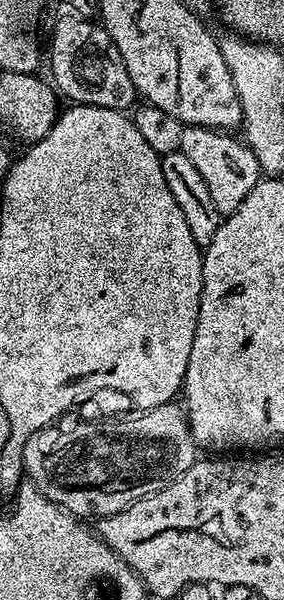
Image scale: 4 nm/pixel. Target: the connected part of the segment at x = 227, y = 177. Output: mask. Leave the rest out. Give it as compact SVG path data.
M188 125L180 135L180 152L188 155L188 159L200 171L208 192L212 194L212 203L216 203L216 211L229 215L248 199L248 191L256 187L263 176L260 163L256 163L256 155L250 150L245 140L234 138L235 134L220 129L209 129L199 125Z

